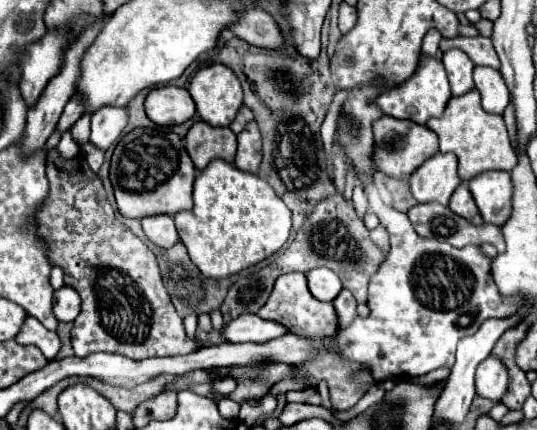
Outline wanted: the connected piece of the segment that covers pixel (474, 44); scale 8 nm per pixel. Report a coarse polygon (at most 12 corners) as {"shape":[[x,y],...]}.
{"shape":[[486,36],[442,38],[440,50],[464,50],[476,66],[500,70],[496,48]]}

